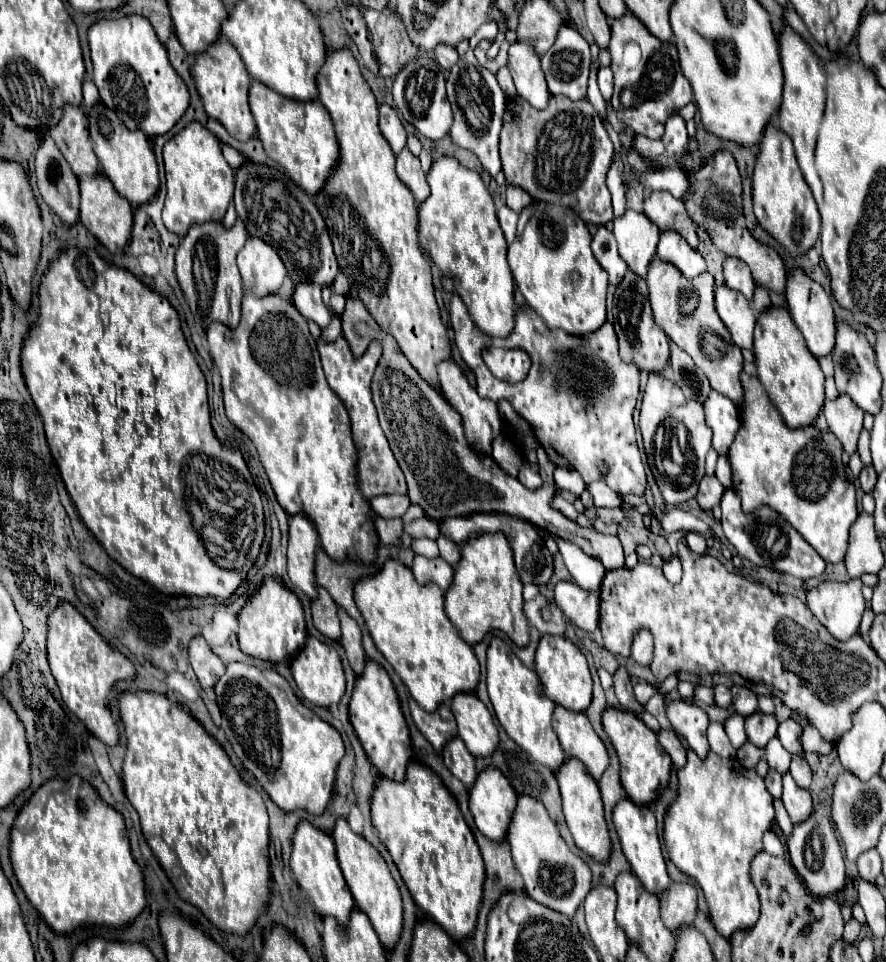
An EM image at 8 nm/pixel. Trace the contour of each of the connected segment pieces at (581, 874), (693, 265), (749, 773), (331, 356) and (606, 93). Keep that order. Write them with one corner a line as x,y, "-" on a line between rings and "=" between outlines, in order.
519,796
507,840
511,844
515,866
525,880
525,892
539,904
573,918
591,890
591,870
581,856
569,850
555,822
547,816
547,810
537,800
531,800
531,796
=
675,230
661,232
659,244
657,244
657,256
661,260
675,264
687,278
695,278
699,272
703,272
703,268
707,268
701,254
693,250
685,242
685,238
679,236
679,232
=
687,750
687,764
679,770
679,796
665,816
665,844
671,862
683,874
695,878
703,888
709,908
713,906
711,922
725,938
731,938
731,934
737,930
753,928
759,918
759,896
749,880
749,868
751,858
763,850
763,834
773,828
773,822
773,796
767,792
763,778
753,768
749,770
741,766
737,758
733,762
713,752
709,752
707,760
703,762
693,750
=
337,338
331,344
325,344
319,340
319,354
321,354
327,382
329,382
331,390
345,404
349,418
351,418
353,440
355,440
355,446
359,452
357,476
359,476
359,486
361,486
363,496
367,500
371,500
371,498
381,496
381,494
405,494
407,492
405,476
403,476
403,472
401,472
401,468
399,468
399,464
389,448
389,442
379,426
377,410
375,410
375,404
371,398
371,380
373,380
377,364
379,364
379,358
383,354
381,342
373,340
361,358
353,358
351,350
347,348
347,342
343,338
=
599,68
597,82
599,82
599,90
601,90
603,98
609,100
611,92
613,92
613,74
611,74
611,68

